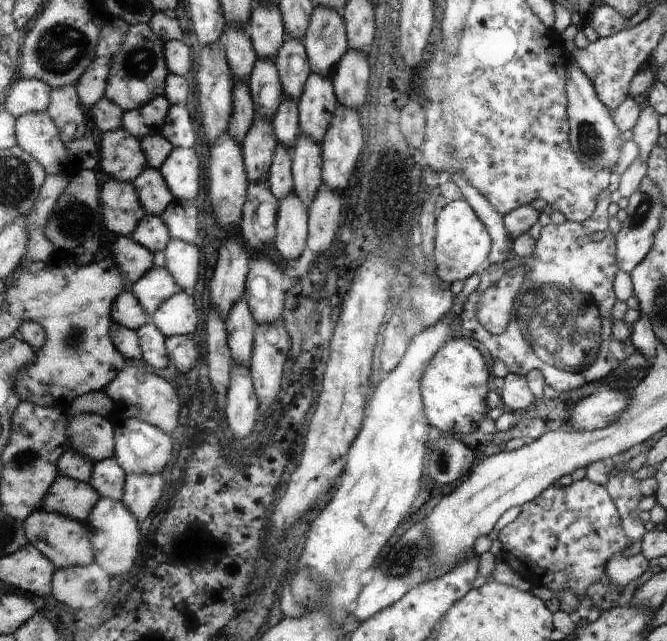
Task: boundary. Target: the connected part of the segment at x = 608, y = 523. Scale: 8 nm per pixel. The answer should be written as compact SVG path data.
M586 477L564 487L556 482L536 499L521 507L522 511L517 518L498 533L502 550L495 557L495 568L491 573L494 580L524 592L530 591L535 585L545 586L554 595L560 590L570 590L575 595L590 597L600 612L618 607L617 600L625 588L612 586L612 582L608 580L607 563L612 556L623 556L622 552L633 543L628 540L618 506L604 485L588 482Z

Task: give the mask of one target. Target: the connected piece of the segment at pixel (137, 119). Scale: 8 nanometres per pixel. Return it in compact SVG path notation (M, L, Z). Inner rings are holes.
M159 96L150 103L134 111L127 111L123 115L123 127L137 139L144 136L161 134L161 128L170 114L170 101L167 97Z

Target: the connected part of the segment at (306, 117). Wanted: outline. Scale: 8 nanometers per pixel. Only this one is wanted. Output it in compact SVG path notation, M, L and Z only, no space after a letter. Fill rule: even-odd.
M312 70L299 100L299 123L302 134L319 143L327 134L332 115L336 112L339 100L336 100L334 89L332 82L324 74Z

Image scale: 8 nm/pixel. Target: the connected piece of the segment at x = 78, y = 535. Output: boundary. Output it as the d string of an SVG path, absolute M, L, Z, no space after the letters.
M40 509L32 512L32 516L26 521L25 527L31 543L45 557L48 557L48 560L52 561L56 569L64 568L65 566L85 567L95 562L91 541L87 536L87 529L83 523L76 522L76 520L58 513L51 513Z

